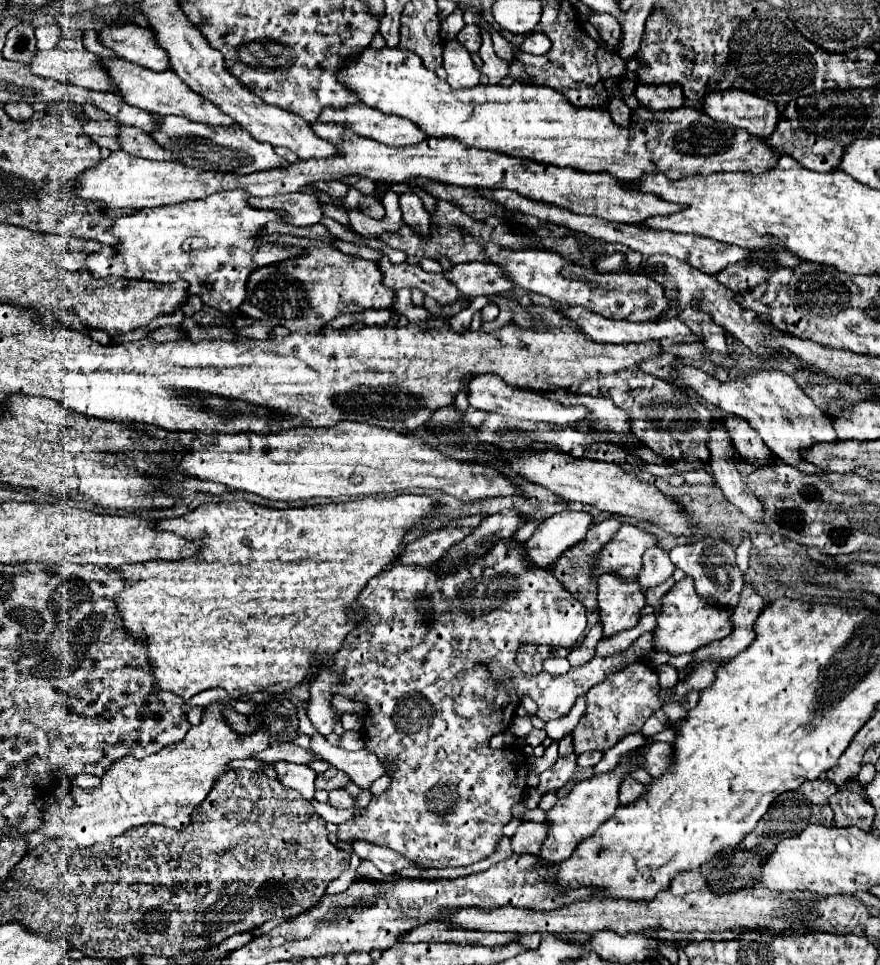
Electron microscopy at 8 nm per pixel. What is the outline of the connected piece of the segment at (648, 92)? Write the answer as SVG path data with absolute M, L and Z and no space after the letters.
M678 83L638 85L636 99L652 111L668 111L668 109L678 109L684 105L682 87L678 87Z

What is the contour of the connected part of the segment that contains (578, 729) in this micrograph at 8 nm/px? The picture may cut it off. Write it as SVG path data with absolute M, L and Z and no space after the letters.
M636 661L626 669L610 675L606 681L594 685L586 695L586 711L572 731L574 753L580 755L592 749L608 751L626 735L640 731L646 719L652 717L662 707L658 691L660 691L658 675L644 661Z

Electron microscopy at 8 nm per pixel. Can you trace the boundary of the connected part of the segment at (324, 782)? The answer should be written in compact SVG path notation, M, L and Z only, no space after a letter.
M328 767L328 771L320 773L316 777L316 789L324 789L324 791L334 791L334 789L342 789L346 787L346 783L350 781L350 777L346 777L344 771L336 769L336 767Z

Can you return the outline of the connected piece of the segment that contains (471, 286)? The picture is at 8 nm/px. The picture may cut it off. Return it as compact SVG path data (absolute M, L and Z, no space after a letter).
M462 263L450 271L444 271L444 277L456 283L460 293L466 297L478 297L504 293L514 287L514 283L510 279L504 279L500 271L500 267L490 263Z

